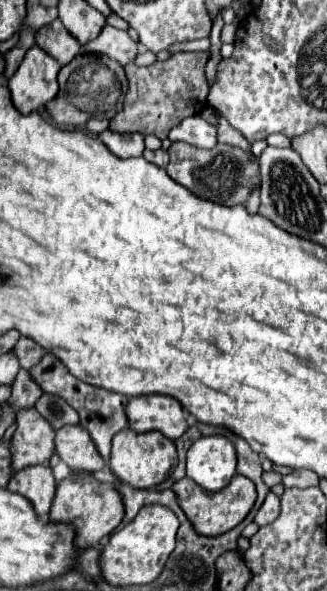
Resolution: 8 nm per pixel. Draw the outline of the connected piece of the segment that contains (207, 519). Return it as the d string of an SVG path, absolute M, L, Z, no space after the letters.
M235 475L231 479L231 483L223 489L223 491L217 491L217 493L209 493L209 491L203 491L195 481L191 481L189 477L183 477L181 481L177 481L173 485L173 491L177 493L177 499L179 499L179 505L181 509L185 511L187 519L191 521L191 525L195 527L195 531L199 531L199 535L207 535L207 537L215 537L215 535L223 535L227 533L229 529L237 527L245 517L247 513L251 511L251 507L255 505L255 499L257 499L257 493L255 493L255 485L243 477L243 475Z

